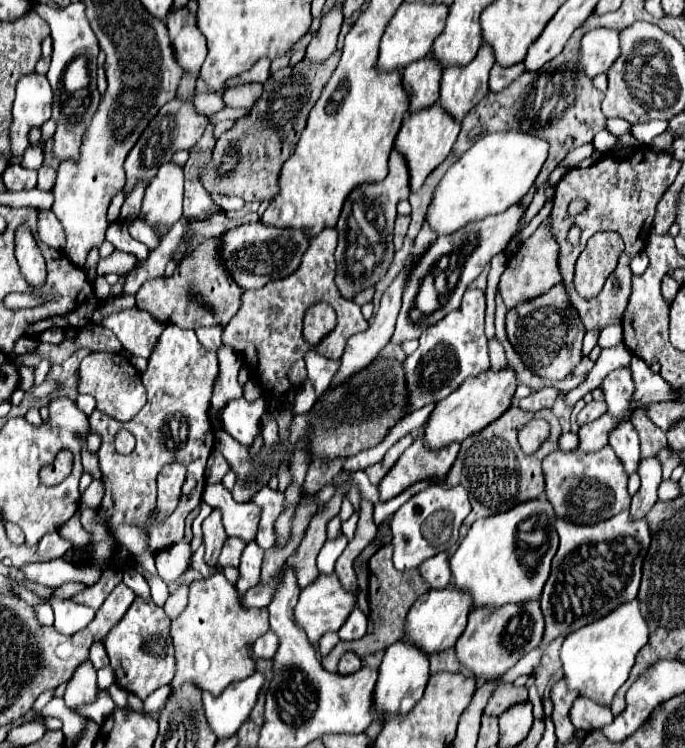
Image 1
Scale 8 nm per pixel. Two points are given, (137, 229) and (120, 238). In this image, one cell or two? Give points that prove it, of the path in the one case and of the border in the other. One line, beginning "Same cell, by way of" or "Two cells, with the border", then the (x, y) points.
Two cells, with the border (129, 225), (128, 230), (132, 238), (144, 243), (149, 248), (150, 253)

